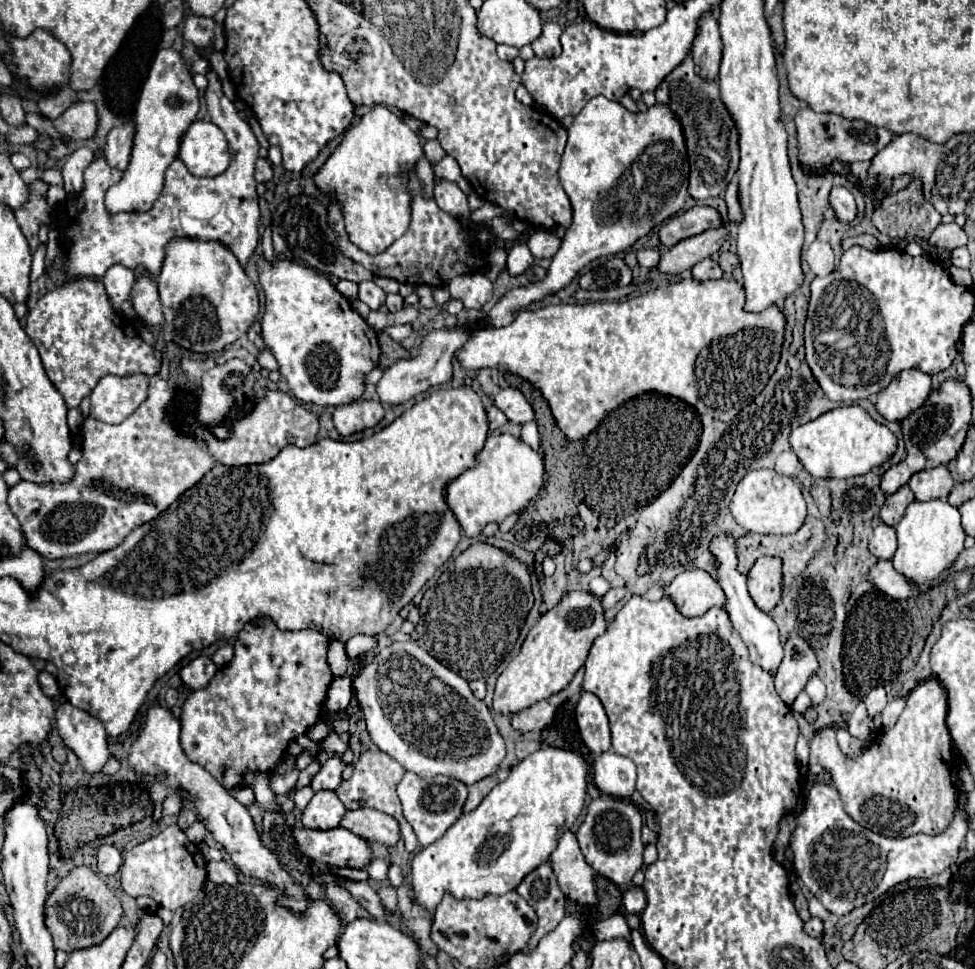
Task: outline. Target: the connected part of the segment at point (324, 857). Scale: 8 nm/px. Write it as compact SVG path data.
M341 826L333 830L291 828L291 834L305 856L329 868L367 868L373 858L367 840Z

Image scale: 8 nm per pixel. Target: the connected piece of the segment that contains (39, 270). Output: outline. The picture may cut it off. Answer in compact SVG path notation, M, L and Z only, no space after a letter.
M41 244L35 254L33 254L33 270L31 270L31 280L37 280L43 272L45 272L45 252L47 252L47 246Z

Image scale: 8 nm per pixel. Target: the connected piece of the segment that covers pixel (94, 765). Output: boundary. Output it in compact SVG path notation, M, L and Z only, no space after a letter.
M63 702L55 710L57 730L69 750L73 750L87 774L97 776L111 758L103 724L89 712Z

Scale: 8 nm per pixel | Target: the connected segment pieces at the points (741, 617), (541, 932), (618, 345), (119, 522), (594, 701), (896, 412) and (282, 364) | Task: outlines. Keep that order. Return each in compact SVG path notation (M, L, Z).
M719 534L717 538L713 538L711 542L711 552L715 554L717 562L719 562L719 584L727 596L727 604L725 610L731 616L731 622L735 626L735 630L739 632L739 636L743 638L743 642L749 648L749 660L757 666L761 666L765 672L775 674L781 658L783 658L783 644L779 640L779 630L777 624L773 622L773 618L769 614L765 614L763 610L759 610L753 602L753 598L747 592L747 584L745 584L745 576L739 574L737 570L737 554L735 554L735 538L731 538L729 534Z
M549 862L541 864L537 870L533 870L529 876L523 878L523 882L517 886L517 894L529 902L529 906L539 916L539 926L533 934L533 938L527 942L527 948L521 952L531 952L539 938L543 938L547 932L555 930L555 926L565 916L565 896L559 890L559 884L553 876L553 870L549 868Z
M719 278L719 280L705 280L705 282L699 282L699 280L681 280L677 284L669 284L669 286L661 286L645 296L637 296L637 298L631 298L631 300L625 300L625 302L593 302L593 304L559 304L559 306L545 306L545 308L539 308L539 310L525 310L521 308L517 314L515 314L515 320L507 326L487 326L483 324L483 320L475 320L473 326L469 326L471 320L465 320L463 324L457 324L453 328L469 328L469 340L465 342L463 348L459 348L455 352L455 360L465 368L465 370L481 370L481 368L495 368L495 370L501 370L501 372L513 372L513 374L519 374L521 378L529 380L531 384L537 384L537 388L541 388L543 396L549 400L549 406L551 406L551 412L559 424L559 428L565 432L565 436L569 440L581 440L585 436L589 436L589 432L605 418L605 412L611 412L613 408L617 408L617 404L623 404L625 400L633 398L633 396L639 396L641 392L661 392L661 394L669 394L669 396L675 396L675 398L681 398L685 400L687 404L695 406L701 414L711 410L711 412L717 412L717 418L719 420L733 420L733 416L737 416L737 412L753 402L761 390L765 388L767 380L773 376L775 368L777 368L777 362L781 358L781 346L783 346L783 338L785 338L785 314L783 314L783 308L773 304L769 306L767 310L763 312L747 312L745 310L745 290L743 286L733 280L733 278Z
M151 376L147 400L121 424L105 424L93 418L85 418L81 430L83 456L75 464L75 480L71 480L69 484L29 484L23 480L9 490L7 504L19 520L25 544L29 548L41 552L49 560L117 548L133 528L153 520L213 468L215 460L211 458L211 454L199 442L177 432L169 424L165 406L169 404L171 396L173 390L169 388L167 380L163 380L161 376Z
M583 692L575 708L575 714L581 738L589 748L589 752L595 756L607 752L611 748L611 734L609 734L609 720L601 700L591 692Z
M905 370L897 374L893 382L877 394L875 408L885 420L899 422L909 412L915 412L925 402L925 396L929 396L929 392L931 392L929 374Z
M259 258L257 270L265 294L261 336L269 352L277 358L279 372L293 396L301 402L319 406L341 406L357 400L363 394L367 372L371 372L379 360L377 332L351 306L351 302L343 298L343 294L331 284L331 280L317 270L291 260L277 260L269 264L265 258Z

